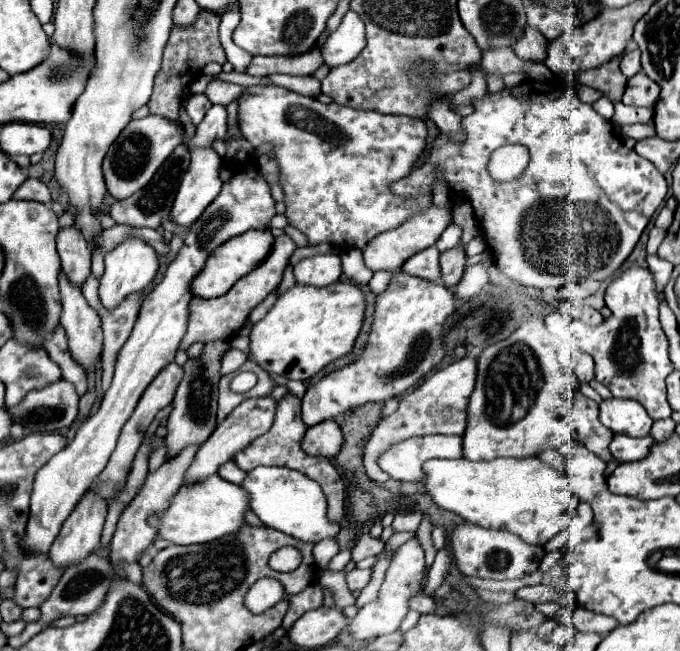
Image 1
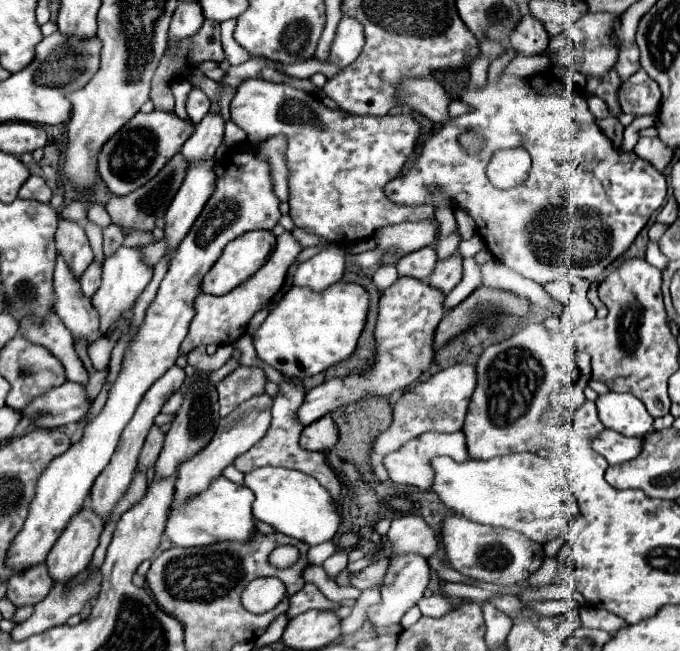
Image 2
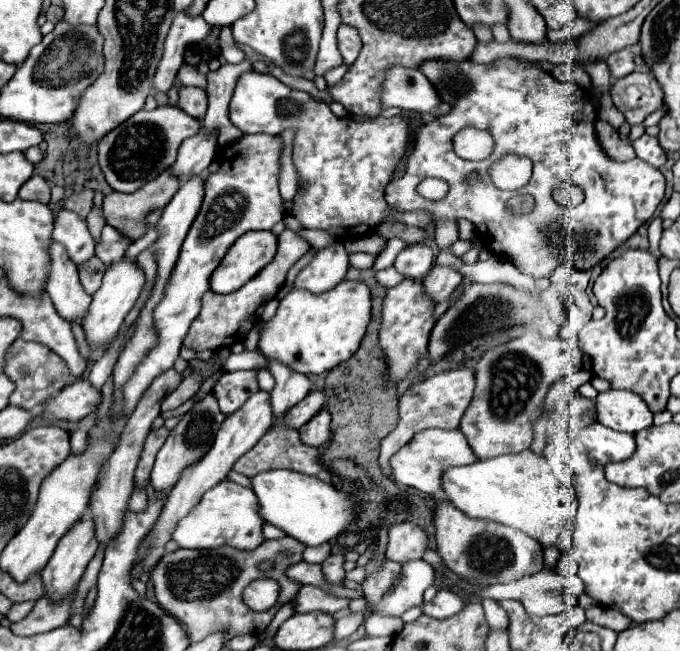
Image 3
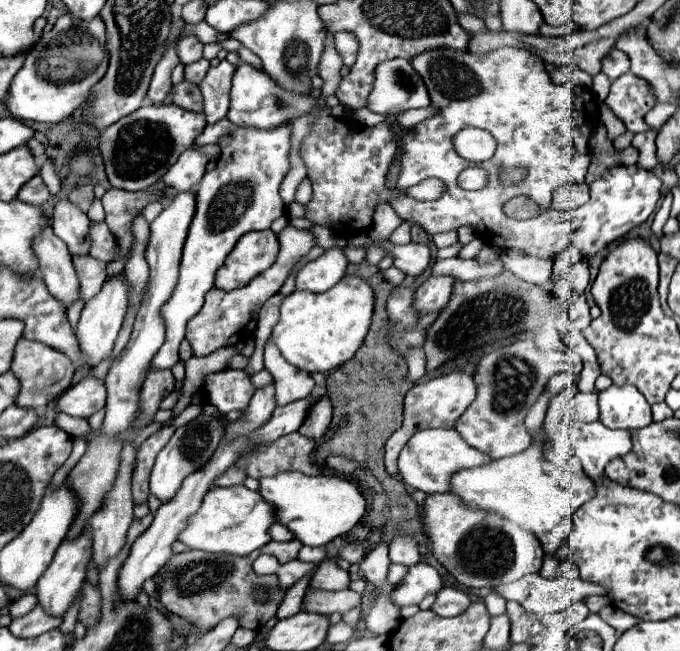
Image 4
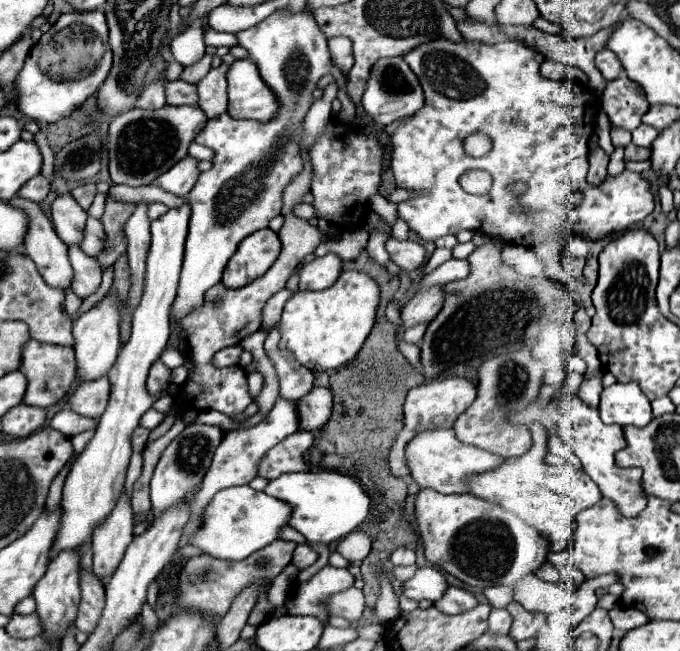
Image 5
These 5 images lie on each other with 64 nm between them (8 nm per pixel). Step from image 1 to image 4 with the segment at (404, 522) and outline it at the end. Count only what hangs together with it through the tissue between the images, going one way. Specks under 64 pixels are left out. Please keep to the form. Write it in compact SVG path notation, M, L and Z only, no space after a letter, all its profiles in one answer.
M398 536L390 542L390 560L396 564L416 564L420 560L418 544L410 536Z

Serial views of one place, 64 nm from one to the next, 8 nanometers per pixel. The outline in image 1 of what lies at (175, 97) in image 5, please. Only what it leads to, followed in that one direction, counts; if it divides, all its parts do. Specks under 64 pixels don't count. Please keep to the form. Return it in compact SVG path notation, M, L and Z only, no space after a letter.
M192 94L186 102L186 112L194 124L200 124L200 120L206 116L212 102L206 98L206 94Z

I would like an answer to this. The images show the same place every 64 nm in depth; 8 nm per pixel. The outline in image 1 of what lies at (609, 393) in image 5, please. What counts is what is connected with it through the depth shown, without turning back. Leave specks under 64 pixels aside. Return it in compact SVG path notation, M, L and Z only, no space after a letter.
M612 396L600 402L600 422L614 434L642 438L650 434L654 420L648 416L648 412L640 402Z

